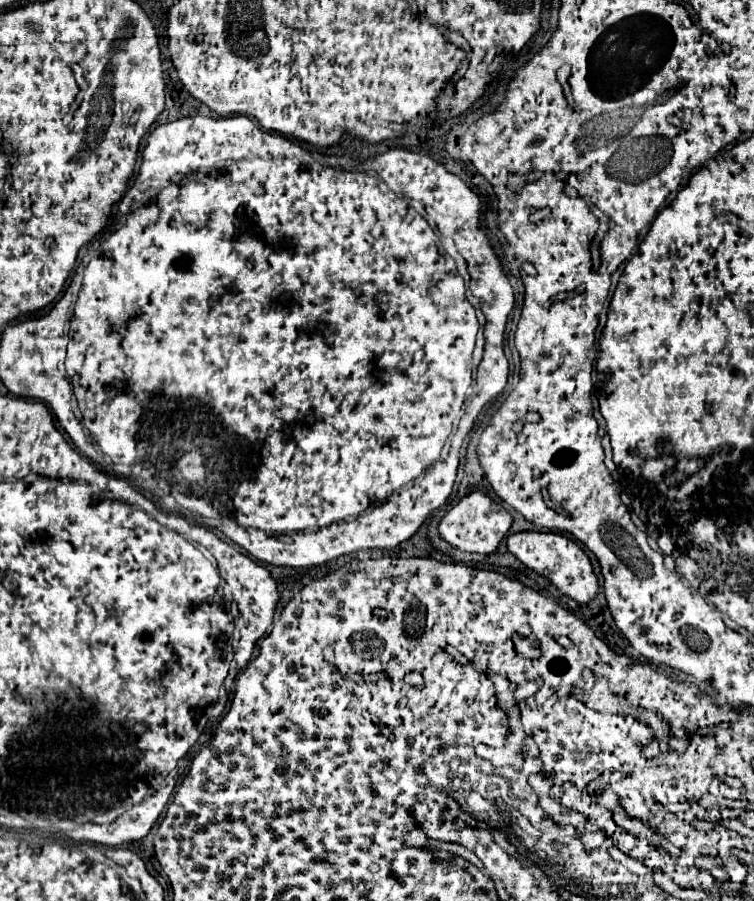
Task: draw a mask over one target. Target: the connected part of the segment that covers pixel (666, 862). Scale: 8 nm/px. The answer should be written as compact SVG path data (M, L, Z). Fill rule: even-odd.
M651 847L647 857L642 862L652 870L664 871L668 875L672 875L676 865L676 859L668 852L663 850L655 850L657 847Z

